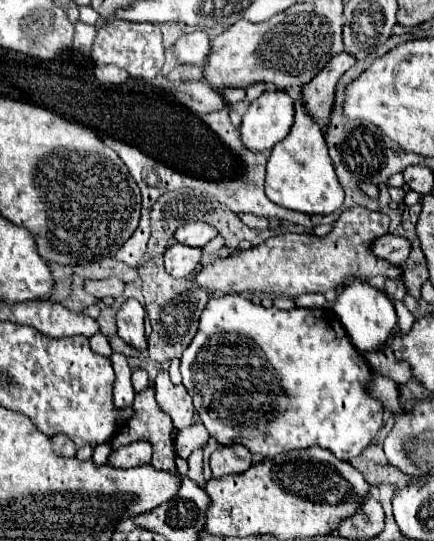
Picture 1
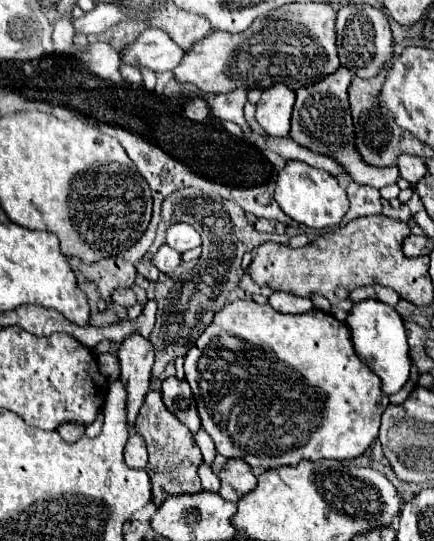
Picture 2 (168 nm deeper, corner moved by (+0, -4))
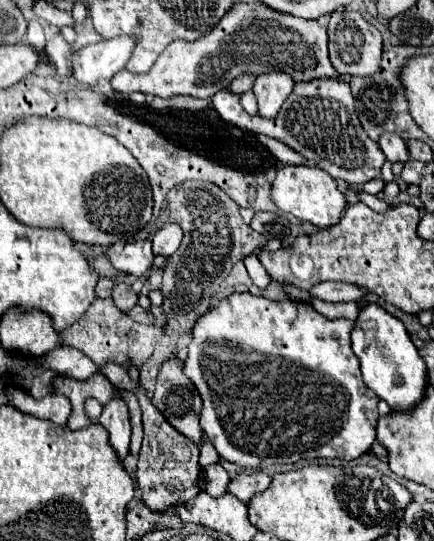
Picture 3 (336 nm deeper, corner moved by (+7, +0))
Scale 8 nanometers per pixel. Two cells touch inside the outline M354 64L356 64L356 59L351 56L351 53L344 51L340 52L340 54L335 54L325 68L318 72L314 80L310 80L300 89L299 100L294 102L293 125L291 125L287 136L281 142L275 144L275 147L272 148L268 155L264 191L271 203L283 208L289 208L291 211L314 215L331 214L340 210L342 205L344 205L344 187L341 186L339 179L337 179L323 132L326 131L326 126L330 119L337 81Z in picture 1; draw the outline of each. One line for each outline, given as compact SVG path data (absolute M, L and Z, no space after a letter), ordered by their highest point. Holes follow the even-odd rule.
M344 51L335 54L322 71L318 72L314 80L310 80L300 91L305 101L305 107L310 112L322 131L326 131L334 103L334 92L337 81L349 68L356 64L356 59L351 53Z
M302 95L299 96L299 100L294 102L293 125L291 125L287 136L275 144L275 147L269 152L264 191L271 203L300 213L327 215L340 210L344 205L344 187L337 179L322 127L311 117L310 112L305 107Z

